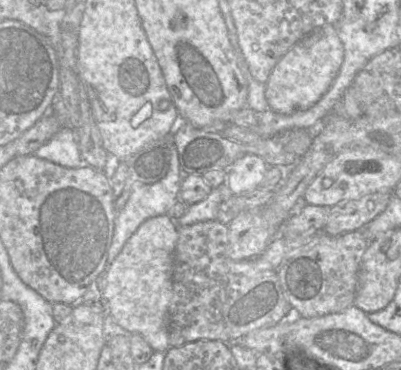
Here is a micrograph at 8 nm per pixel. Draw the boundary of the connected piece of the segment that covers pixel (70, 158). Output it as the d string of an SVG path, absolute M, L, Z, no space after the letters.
M62 127L35 151L35 156L65 168L88 166L81 158L76 136L72 129Z

